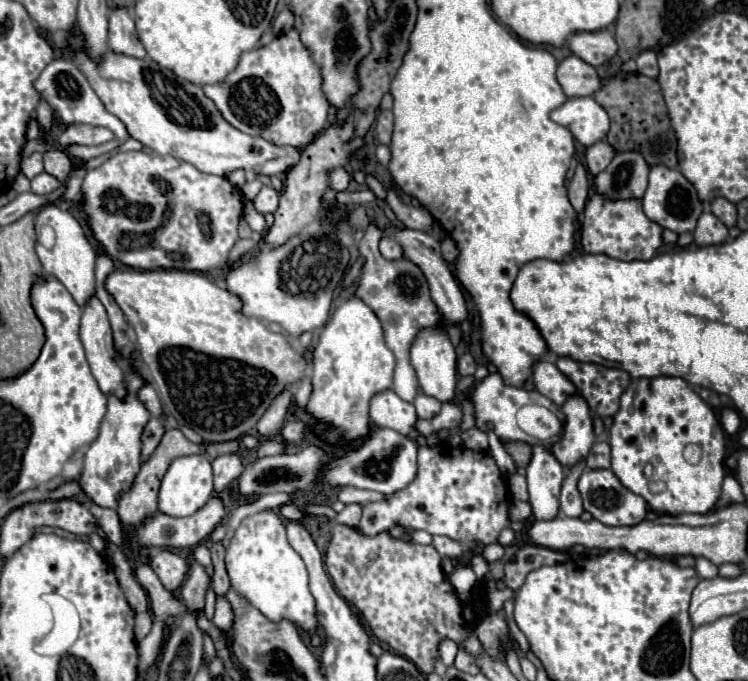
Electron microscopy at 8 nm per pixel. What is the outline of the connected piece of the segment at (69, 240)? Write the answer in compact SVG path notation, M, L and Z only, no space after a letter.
M46 204L38 210L36 214L36 228L40 226L52 226L54 232L56 232L56 244L48 250L40 244L36 244L36 252L38 252L38 258L44 266L44 272L56 276L66 288L68 292L72 294L72 298L84 306L84 300L88 300L88 296L94 294L94 286L96 286L96 280L94 280L94 262L96 262L96 250L92 246L92 242L88 240L82 224L78 222L78 218L68 212L68 210L62 210L58 204Z

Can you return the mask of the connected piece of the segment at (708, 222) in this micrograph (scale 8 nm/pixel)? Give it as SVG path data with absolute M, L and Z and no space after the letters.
M704 212L694 230L694 244L708 246L722 244L724 240L728 240L728 228L712 212Z

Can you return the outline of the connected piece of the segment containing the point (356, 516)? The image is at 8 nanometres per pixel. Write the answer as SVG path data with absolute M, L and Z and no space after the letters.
M348 504L338 516L336 516L336 522L340 524L346 524L346 526L358 526L360 522L360 516L362 516L362 506L360 504Z

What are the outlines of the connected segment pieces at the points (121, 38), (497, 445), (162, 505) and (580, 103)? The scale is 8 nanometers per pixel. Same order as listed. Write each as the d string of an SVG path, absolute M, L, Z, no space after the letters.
M116 8L116 12L110 12L108 46L116 54L146 58L146 50L144 50L138 34L136 34L134 20L128 12L124 12L124 8Z
M488 430L487 435L489 439L489 452L502 473L506 475L514 474L517 467L511 456L505 450L500 438L492 430Z
M204 454L180 456L170 464L168 472L162 478L162 486L158 494L158 512L174 518L192 516L196 510L200 510L208 502L208 498L212 498L212 494L214 494L214 486L212 486L210 460Z
M568 98L564 106L552 112L552 120L566 126L582 146L592 146L608 134L608 114L594 98Z

